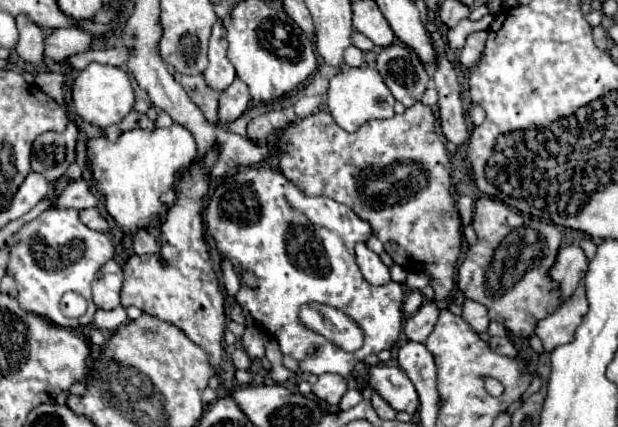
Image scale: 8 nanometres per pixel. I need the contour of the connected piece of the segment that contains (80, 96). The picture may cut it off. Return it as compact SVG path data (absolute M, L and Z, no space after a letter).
M90 63L86 69L82 69L78 73L78 77L74 79L74 85L72 85L72 97L74 97L76 113L84 121L88 121L100 129L104 129L108 125L118 125L132 111L132 105L134 105L134 91L132 91L128 73L118 67L100 65L100 63Z

